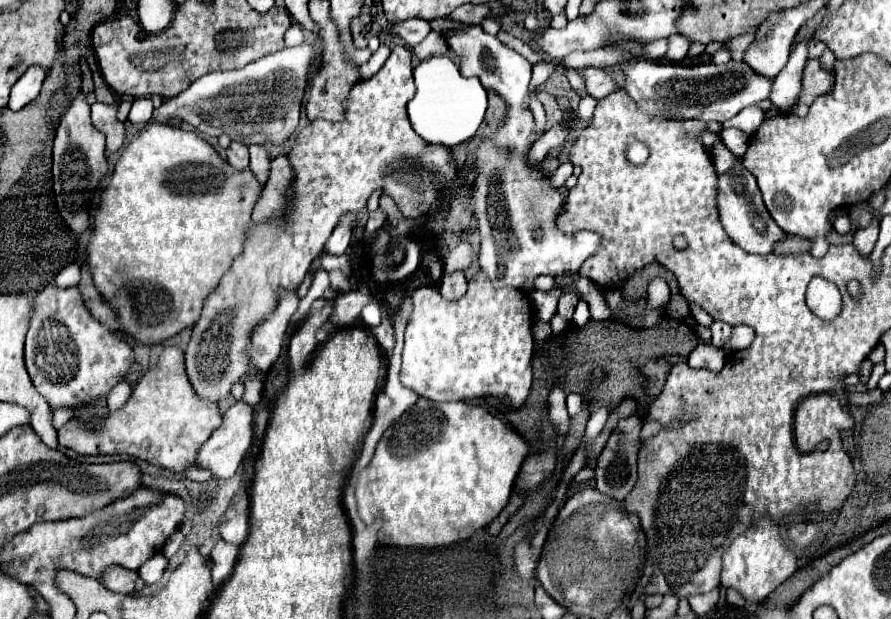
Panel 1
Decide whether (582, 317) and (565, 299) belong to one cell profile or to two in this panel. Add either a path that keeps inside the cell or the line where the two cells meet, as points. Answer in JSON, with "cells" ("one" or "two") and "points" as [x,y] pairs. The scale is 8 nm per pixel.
{"cells":"two","points":[[571,323],[572,316],[574,315],[576,306],[578,305],[578,302],[581,299]]}

